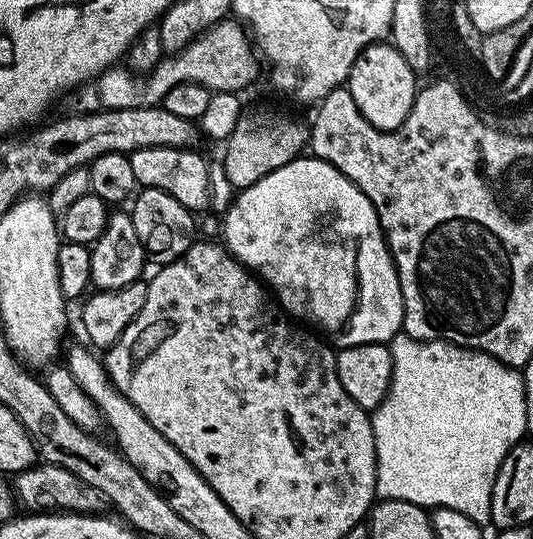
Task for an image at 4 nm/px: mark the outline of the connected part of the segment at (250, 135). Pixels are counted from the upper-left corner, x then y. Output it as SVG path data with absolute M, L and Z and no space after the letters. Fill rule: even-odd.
M247 110L242 113L232 134L225 141L225 154L221 158L221 164L232 189L240 190L251 187L269 172L300 157L309 143L310 127L306 121L301 122L277 110Z

